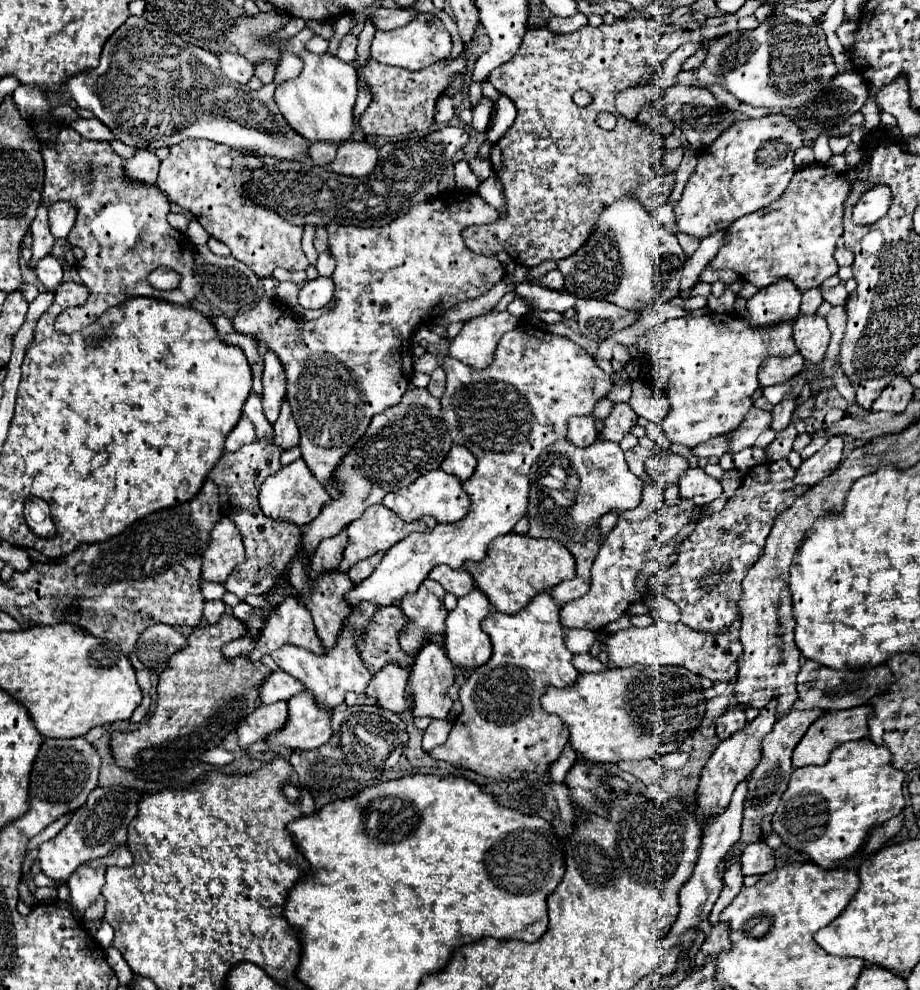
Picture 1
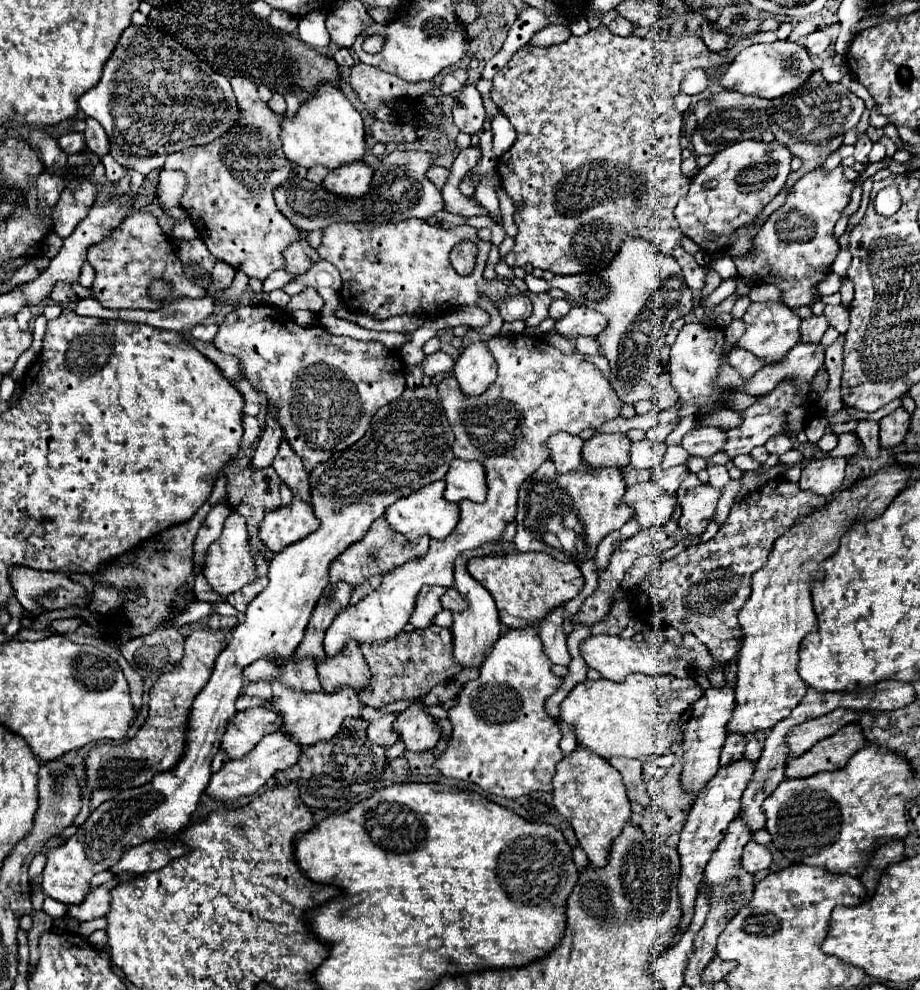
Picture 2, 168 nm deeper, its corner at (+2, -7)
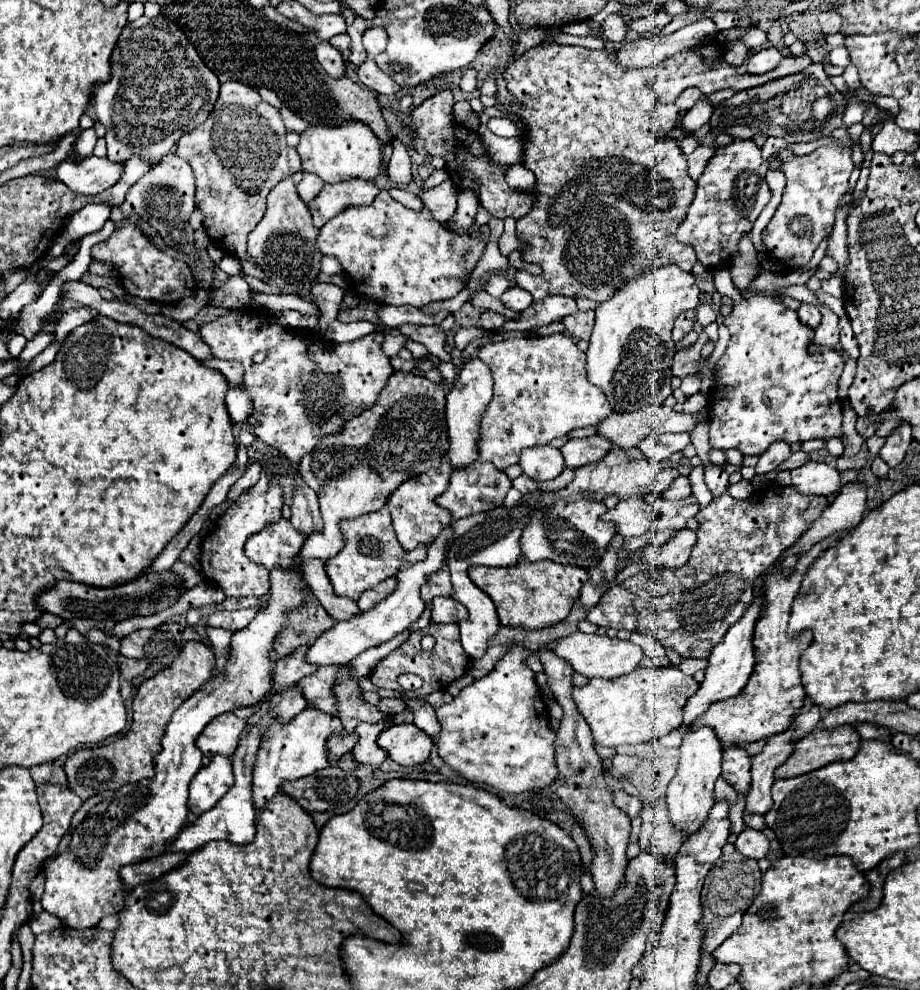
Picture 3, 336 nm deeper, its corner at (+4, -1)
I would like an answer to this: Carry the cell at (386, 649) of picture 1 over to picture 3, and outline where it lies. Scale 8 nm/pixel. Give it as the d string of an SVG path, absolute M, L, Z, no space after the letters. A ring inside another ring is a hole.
M427 625L425 631L419 629L419 631L413 631L411 637L401 645L397 647L393 653L389 653L387 657L383 657L377 667L371 671L371 681L375 687L379 689L393 689L393 691L399 691L403 693L405 697L425 697L433 691L439 691L439 689L447 689L447 683L459 679L465 675L465 667L469 663L469 657L467 653L463 651L461 647L461 641L459 641L459 627L457 625ZM423 635L433 635L437 645L433 651L423 651L421 649L421 637ZM401 673L415 673L423 679L423 687L419 687L417 691L405 691L399 683L397 683L397 677Z

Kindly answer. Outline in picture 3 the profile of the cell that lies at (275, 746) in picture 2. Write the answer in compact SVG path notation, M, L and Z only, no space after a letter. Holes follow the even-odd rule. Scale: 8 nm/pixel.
M215 755L189 785L189 811L201 815L211 809L233 787L233 781L231 759Z

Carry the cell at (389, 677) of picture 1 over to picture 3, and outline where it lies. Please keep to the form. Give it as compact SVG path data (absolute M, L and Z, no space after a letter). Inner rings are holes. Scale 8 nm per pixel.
M377 721L377 723L361 723L357 725L357 733L359 733L359 741L353 747L353 757L357 763L369 763L373 767L379 767L385 759L387 753L377 745L377 737L379 733L387 727L387 723Z

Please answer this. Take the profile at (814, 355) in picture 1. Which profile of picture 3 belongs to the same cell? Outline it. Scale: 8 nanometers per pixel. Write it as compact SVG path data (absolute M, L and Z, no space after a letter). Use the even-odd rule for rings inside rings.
M803 303L803 305L799 307L797 315L799 315L801 323L807 325L807 327L811 327L811 329L815 329L815 327L821 323L821 311L819 311L815 305L807 305L807 303Z

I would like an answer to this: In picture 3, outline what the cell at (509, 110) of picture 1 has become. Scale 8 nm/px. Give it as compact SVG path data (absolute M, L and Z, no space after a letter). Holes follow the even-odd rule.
M493 117L487 125L499 137L517 137L519 135L517 133L517 125L507 117Z

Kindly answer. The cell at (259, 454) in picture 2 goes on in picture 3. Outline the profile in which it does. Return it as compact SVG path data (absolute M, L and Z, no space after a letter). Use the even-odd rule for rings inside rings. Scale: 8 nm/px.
M261 459L253 461L253 463L245 469L245 473L239 477L239 481L231 487L231 491L229 491L227 499L229 499L231 503L235 503L235 501L237 501L237 497L239 497L247 487L253 487L253 485L259 481L261 471L263 471L263 463L261 463Z

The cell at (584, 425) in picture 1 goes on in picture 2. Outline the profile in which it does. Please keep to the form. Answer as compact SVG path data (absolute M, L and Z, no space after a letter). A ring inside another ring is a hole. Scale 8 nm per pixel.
M559 433L559 435L553 435L551 439L547 439L549 459L555 463L559 475L581 467L581 447L583 447L583 439L579 439L575 435Z

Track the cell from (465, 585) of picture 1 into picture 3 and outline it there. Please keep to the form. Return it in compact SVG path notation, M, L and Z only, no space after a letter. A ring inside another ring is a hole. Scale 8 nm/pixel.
M435 597L431 605L433 605L431 613L433 623L457 623L463 621L463 617L467 615L467 609L453 597Z

